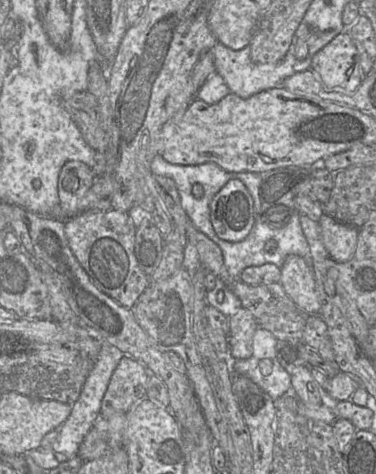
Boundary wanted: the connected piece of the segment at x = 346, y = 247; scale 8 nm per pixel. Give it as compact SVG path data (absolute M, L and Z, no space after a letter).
M322 214L319 226L323 244L330 257L337 263L349 261L356 250L359 229L327 214Z

